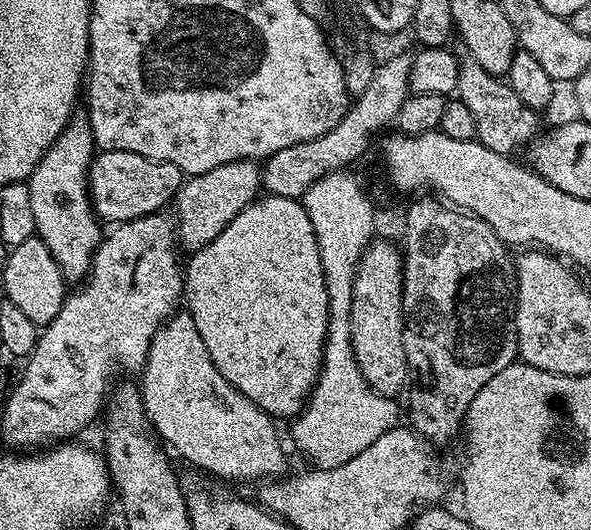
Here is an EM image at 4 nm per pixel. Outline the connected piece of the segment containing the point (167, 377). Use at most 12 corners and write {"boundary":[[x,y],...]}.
{"boundary":[[187,311],[152,337],[149,425],[226,480],[287,471],[272,416]]}

